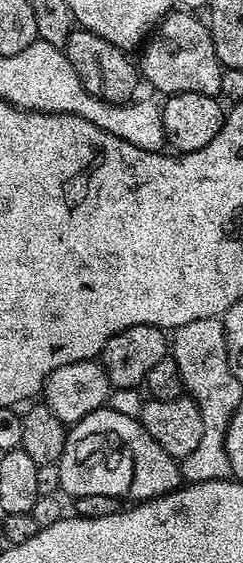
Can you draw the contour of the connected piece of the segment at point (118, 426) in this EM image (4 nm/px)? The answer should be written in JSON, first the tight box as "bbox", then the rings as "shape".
{"bbox":[56,409,183,503],"shape":[[[109,409],[91,412],[68,427],[63,456],[56,465],[61,490],[70,499],[111,496],[118,500],[129,490],[132,501],[139,503],[178,489],[183,482],[178,459],[163,452],[134,415]]]}

